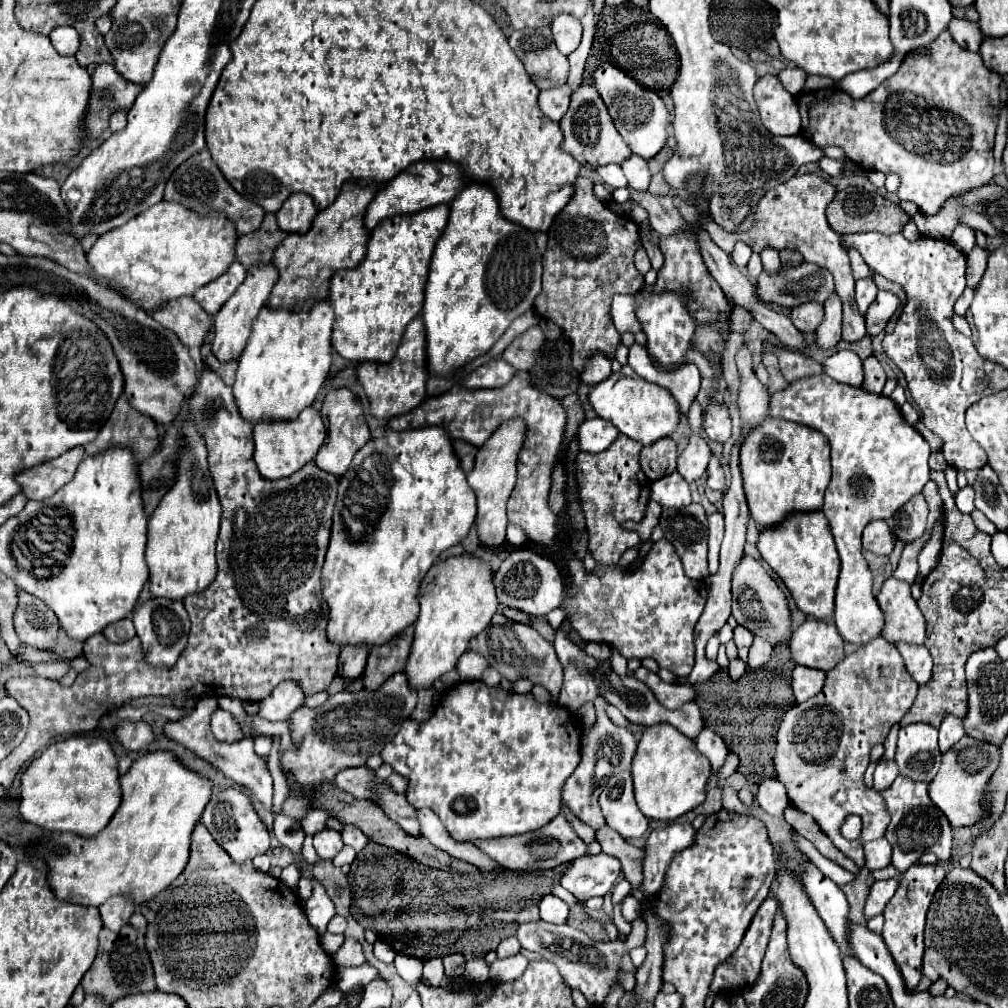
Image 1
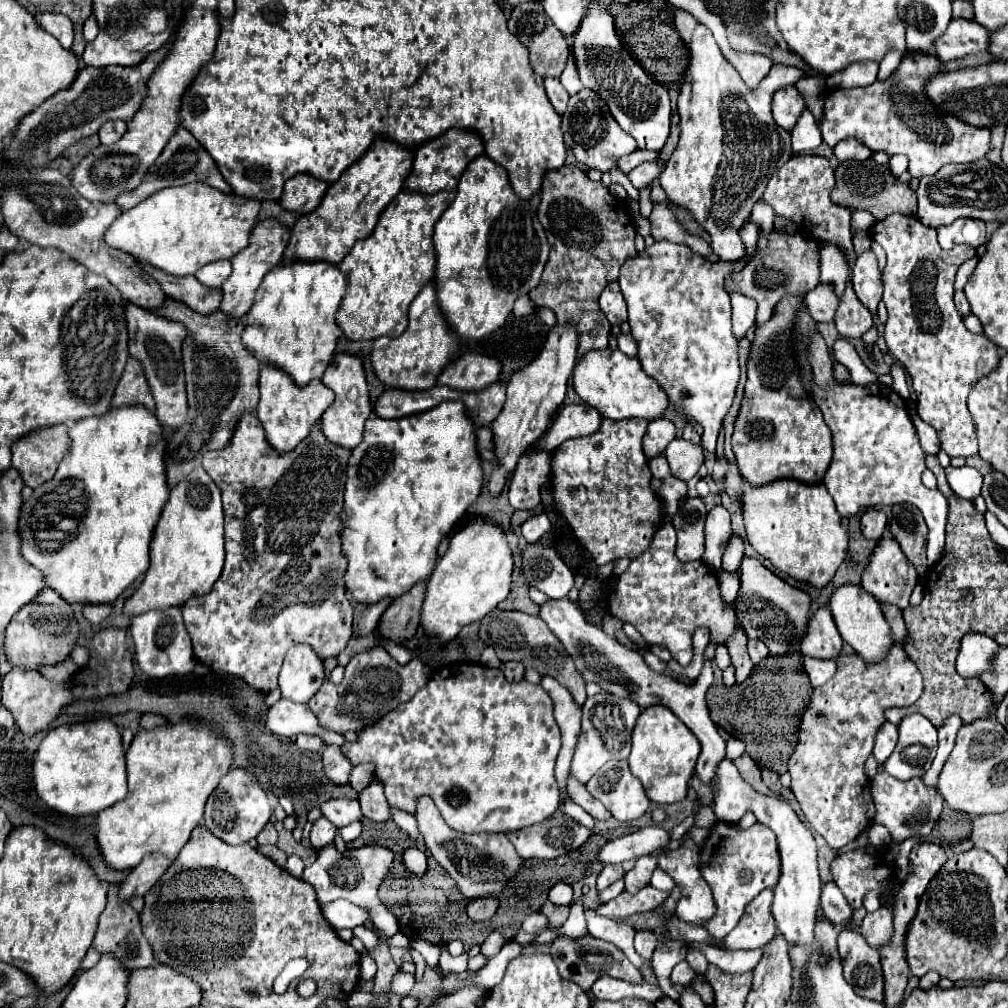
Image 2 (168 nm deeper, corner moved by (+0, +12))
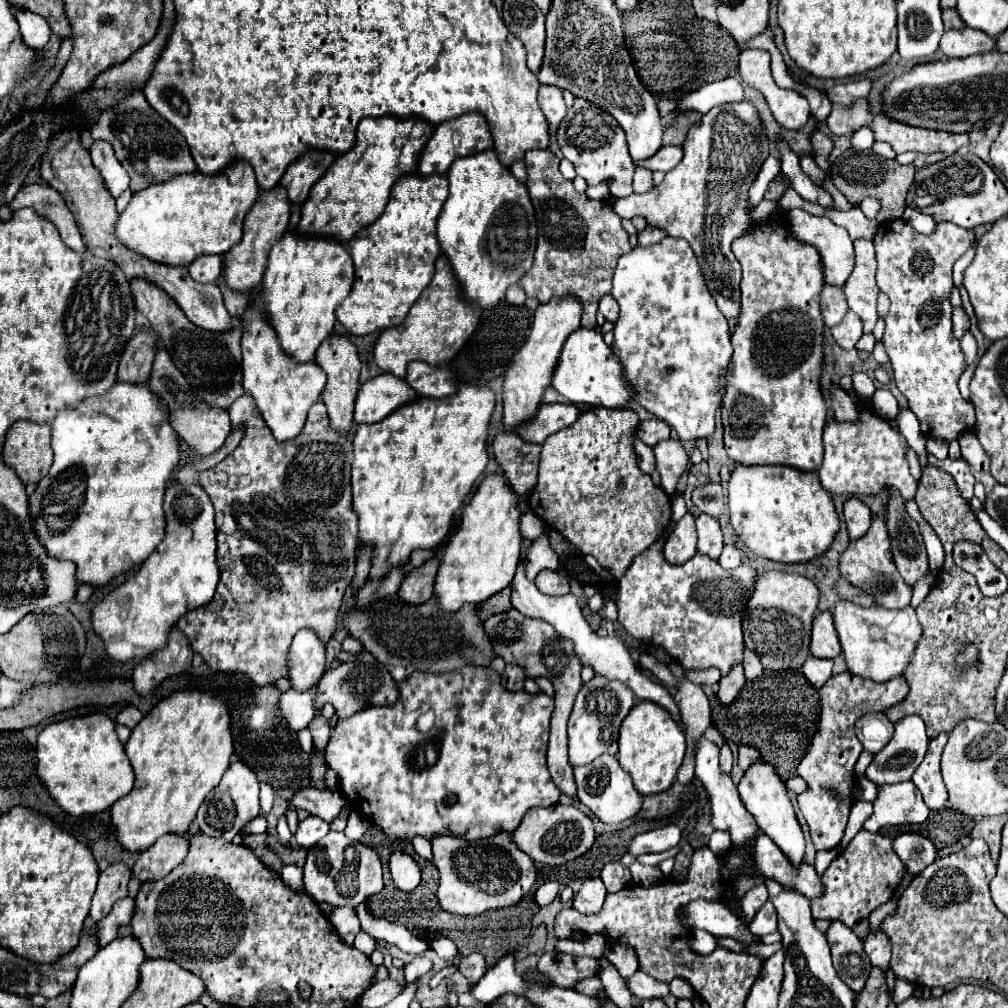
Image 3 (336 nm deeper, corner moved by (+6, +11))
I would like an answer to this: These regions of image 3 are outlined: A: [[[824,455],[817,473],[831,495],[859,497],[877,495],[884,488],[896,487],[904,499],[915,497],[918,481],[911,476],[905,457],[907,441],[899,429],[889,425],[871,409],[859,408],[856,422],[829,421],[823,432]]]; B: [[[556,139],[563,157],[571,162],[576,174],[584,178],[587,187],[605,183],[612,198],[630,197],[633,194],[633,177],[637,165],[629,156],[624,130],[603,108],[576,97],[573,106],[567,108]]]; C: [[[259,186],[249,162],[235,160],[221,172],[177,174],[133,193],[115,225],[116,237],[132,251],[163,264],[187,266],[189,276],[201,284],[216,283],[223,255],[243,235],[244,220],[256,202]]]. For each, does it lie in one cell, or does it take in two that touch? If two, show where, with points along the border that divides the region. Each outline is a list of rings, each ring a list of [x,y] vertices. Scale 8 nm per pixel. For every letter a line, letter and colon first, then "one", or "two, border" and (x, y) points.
A: one
B: one
C: two, border (222, 255), (198, 255), (187, 266)

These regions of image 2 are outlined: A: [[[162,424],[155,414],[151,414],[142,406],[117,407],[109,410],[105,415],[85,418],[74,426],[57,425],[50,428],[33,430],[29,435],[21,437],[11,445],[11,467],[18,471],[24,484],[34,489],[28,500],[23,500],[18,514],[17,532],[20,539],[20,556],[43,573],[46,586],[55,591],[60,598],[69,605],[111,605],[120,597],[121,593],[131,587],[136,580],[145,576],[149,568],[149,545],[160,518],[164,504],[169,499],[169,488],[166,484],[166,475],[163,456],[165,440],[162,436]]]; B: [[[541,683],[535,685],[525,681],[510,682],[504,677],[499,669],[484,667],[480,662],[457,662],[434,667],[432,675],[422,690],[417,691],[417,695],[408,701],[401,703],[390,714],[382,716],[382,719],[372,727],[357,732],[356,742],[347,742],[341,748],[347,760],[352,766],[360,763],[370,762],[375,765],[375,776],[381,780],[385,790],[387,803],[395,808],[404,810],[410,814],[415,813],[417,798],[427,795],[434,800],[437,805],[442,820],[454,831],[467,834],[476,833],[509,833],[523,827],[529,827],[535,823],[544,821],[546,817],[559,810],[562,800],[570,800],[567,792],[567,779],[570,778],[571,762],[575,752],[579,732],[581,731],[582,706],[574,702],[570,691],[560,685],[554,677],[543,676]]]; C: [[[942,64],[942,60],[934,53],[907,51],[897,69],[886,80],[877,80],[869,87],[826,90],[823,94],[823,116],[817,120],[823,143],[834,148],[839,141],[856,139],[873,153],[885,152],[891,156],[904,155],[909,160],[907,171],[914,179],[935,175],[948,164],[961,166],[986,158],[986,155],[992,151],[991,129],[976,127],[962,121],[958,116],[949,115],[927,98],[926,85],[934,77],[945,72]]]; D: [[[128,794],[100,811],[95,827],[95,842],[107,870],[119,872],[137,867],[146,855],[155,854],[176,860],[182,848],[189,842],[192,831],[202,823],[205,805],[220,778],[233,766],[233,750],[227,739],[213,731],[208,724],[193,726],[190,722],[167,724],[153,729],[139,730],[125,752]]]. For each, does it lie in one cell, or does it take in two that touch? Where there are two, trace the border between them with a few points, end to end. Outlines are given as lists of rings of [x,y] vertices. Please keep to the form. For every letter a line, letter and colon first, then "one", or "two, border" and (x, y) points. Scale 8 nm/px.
A: two, border (69, 426), (70, 448), (59, 462), (51, 479), (34, 489)
B: two, border (539, 684), (551, 699), (553, 717), (560, 731), (554, 776), (561, 800)
C: one
D: one

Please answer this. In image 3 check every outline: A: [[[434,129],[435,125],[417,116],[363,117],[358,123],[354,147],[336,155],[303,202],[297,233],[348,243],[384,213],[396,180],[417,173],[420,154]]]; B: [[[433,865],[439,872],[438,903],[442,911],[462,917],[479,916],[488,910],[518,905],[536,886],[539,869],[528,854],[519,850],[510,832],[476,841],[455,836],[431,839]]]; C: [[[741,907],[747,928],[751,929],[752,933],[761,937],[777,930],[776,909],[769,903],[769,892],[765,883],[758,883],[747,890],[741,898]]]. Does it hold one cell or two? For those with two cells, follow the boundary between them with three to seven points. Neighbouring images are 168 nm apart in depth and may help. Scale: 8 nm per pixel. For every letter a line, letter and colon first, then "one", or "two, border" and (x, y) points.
A: one
B: one
C: two, border (768, 901), (756, 911), (746, 921)

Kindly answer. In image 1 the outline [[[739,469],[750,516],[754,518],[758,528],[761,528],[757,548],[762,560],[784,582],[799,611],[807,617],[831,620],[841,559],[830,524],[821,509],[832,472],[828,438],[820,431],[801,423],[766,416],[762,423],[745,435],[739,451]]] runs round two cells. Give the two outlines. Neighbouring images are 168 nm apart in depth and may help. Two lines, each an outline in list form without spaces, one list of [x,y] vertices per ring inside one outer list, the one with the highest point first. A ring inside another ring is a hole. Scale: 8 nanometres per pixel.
[[[766,416],[745,435],[739,451],[739,469],[750,516],[761,530],[772,529],[793,513],[821,509],[831,481],[831,447],[828,438],[816,429]]]
[[[822,509],[793,513],[780,525],[761,530],[757,548],[764,560],[784,582],[796,606],[807,617],[831,620],[841,559],[832,531]]]

